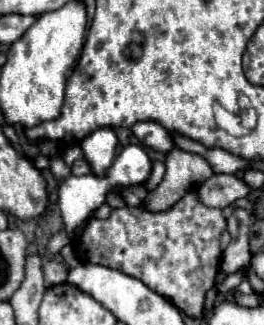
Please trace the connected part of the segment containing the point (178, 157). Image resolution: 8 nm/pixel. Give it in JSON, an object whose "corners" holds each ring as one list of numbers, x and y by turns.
{"corners":[[172,148,166,154,166,174,160,186,148,194,144,206,152,212,168,210,176,200,184,196,190,188,196,188,206,180,206,176,212,176,210,164,200,158,198,154,184,152,180,148]]}

